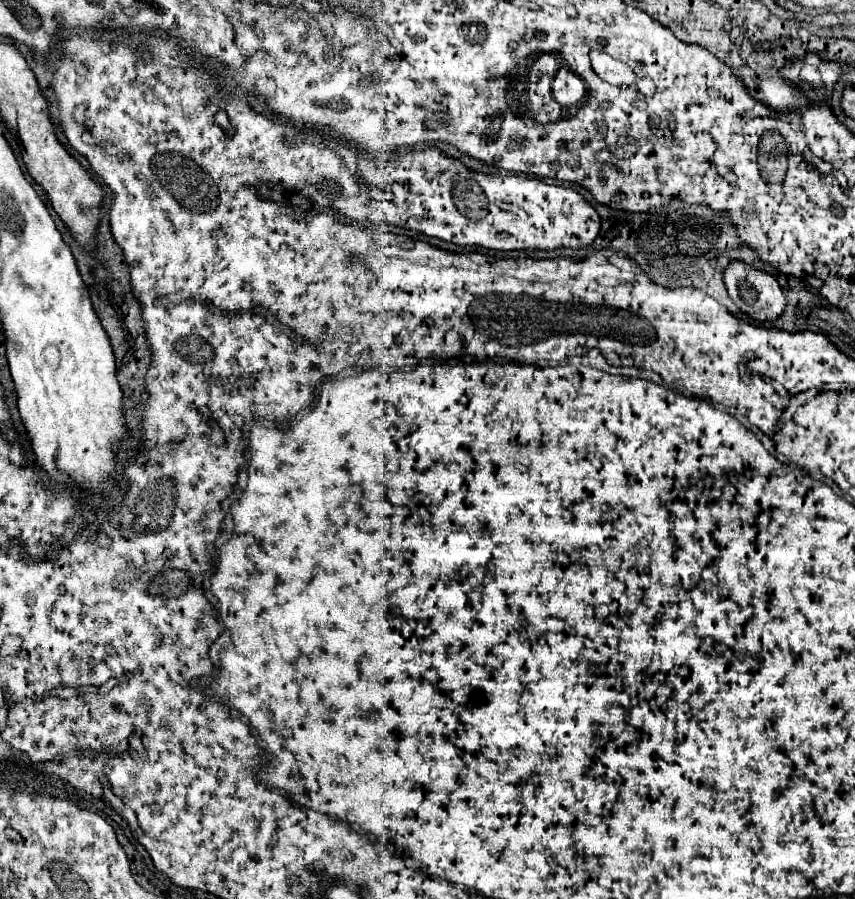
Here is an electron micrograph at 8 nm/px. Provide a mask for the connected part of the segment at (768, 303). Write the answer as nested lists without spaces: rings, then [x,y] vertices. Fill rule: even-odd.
[[[732,262],[724,270],[724,284],[740,312],[756,322],[774,322],[784,314],[786,298],[778,280],[748,264]]]

